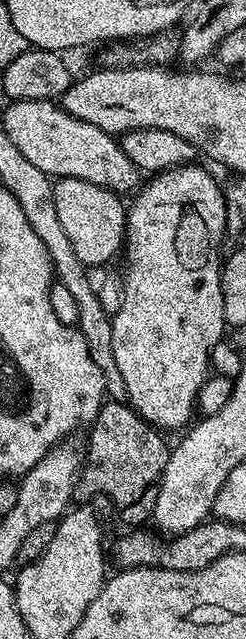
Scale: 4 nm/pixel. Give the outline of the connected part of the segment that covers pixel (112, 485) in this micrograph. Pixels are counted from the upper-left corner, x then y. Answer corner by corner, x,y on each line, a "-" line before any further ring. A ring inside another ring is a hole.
106,402
89,425
90,449
85,449
84,463
77,491
86,496
103,496
126,526
142,526
154,515
158,487
170,448
161,431
138,415
129,403

